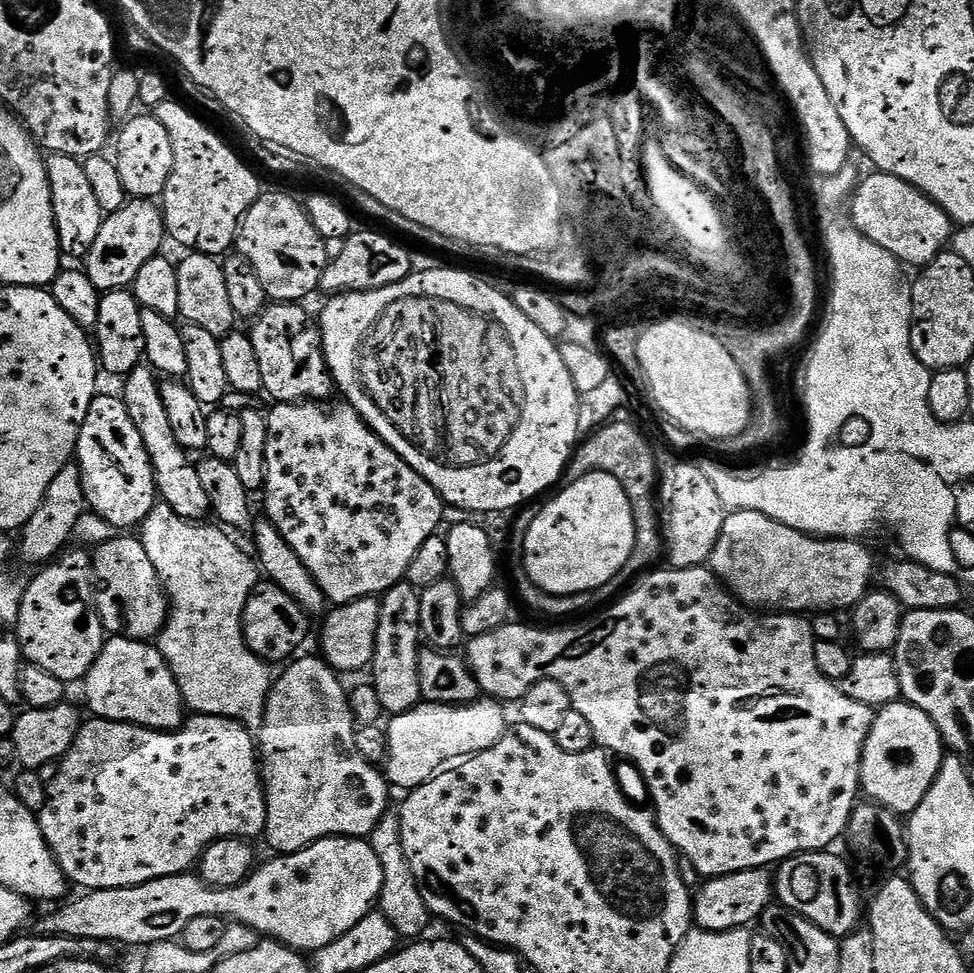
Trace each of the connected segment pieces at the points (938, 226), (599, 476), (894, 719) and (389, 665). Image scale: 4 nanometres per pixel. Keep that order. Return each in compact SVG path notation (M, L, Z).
M879 170L871 173L857 183L851 197L852 227L863 236L870 238L882 250L895 256L901 265L928 264L945 247L952 236L954 225L950 217L943 212L924 192L919 192L910 182L897 176L891 176Z
M590 470L582 478L565 483L560 490L544 509L536 512L530 530L522 537L524 572L543 592L573 596L610 582L626 566L636 541L634 514L622 482L608 470Z
M907 702L887 704L885 708L876 712L876 720L872 723L870 734L866 738L864 757L860 763L860 786L863 795L871 803L880 804L891 812L910 814L916 809L918 802L926 798L926 790L930 790L945 755L946 745L940 738L940 731L925 712Z
M407 582L395 584L389 592L379 597L378 634L374 646L374 658L370 665L372 688L376 691L376 700L388 711L389 717L401 716L421 703L420 683L418 682L418 658L422 651L420 635L420 592Z

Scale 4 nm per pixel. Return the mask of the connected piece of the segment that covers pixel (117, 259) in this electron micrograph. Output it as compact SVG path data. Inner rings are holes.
M152 198L129 199L118 211L105 215L102 230L98 230L94 246L90 246L86 257L86 271L90 282L94 282L101 294L131 289L142 266L161 255L160 247L164 240L166 244L161 205Z

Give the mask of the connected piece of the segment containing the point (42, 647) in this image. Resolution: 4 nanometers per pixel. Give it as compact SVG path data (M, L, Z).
M84 550L72 551L65 551L59 558L41 567L37 571L40 573L32 581L30 579L27 581L22 598L22 610L16 619L14 631L20 642L23 659L27 663L46 670L46 674L54 674L54 678L59 680L80 682L90 670L90 666L94 666L98 654L104 649L106 633L96 609L92 556Z

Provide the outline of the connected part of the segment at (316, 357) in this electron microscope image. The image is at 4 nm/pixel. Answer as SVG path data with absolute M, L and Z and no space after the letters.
M272 302L250 324L258 370L262 370L263 391L269 392L278 404L328 402L334 396L334 381L324 357L319 323L304 307L300 302Z

